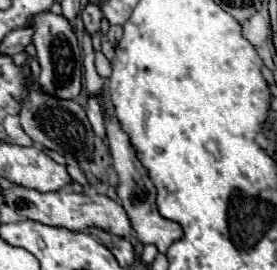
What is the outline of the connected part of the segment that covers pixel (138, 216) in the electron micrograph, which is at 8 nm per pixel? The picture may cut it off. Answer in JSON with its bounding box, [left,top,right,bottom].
[102,108,182,254]

